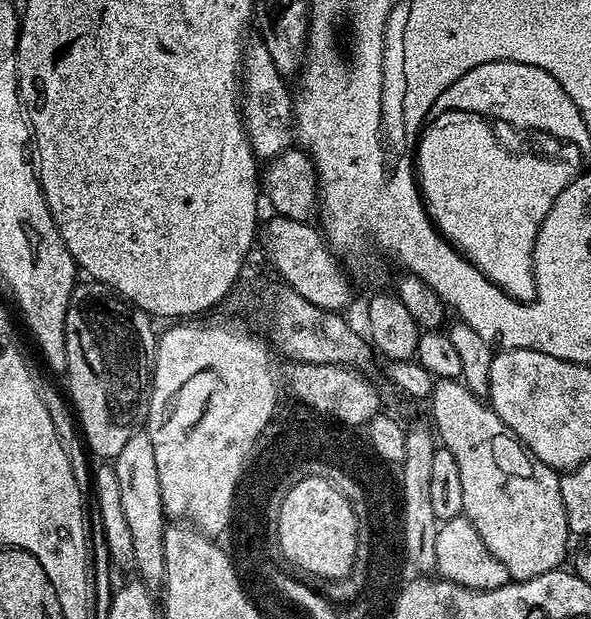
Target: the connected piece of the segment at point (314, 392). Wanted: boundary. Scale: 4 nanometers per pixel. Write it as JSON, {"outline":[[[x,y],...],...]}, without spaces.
{"outline":[[[324,363],[291,364],[290,393],[298,401],[303,401],[310,409],[323,413],[326,417],[335,417],[346,425],[369,426],[370,420],[380,411],[378,393],[374,385],[359,371],[349,365],[325,365]]]}

